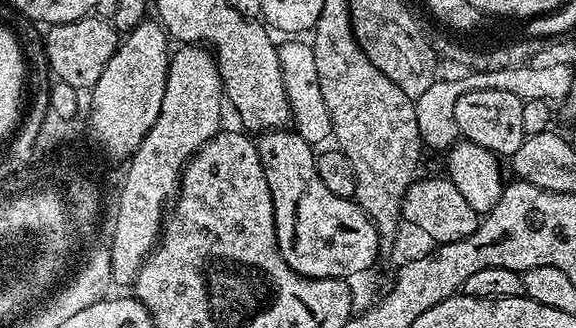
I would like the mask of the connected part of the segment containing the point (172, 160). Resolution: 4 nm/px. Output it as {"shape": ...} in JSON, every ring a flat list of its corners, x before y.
{"shape":[[183,44,178,49,176,54,174,51,170,55,167,64,165,96,161,96,161,112,153,128,149,128,145,140,141,140,141,144,126,163,127,171,124,172,123,183,119,186,119,199,115,202,115,223,111,226,111,246,109,245,111,281,116,287,130,287,134,283,144,260,150,256,160,241,165,211,179,189,184,166,221,129,219,121,223,118,223,106,225,110,225,95,223,77,219,74,219,65,215,62,214,53,203,44]]}

